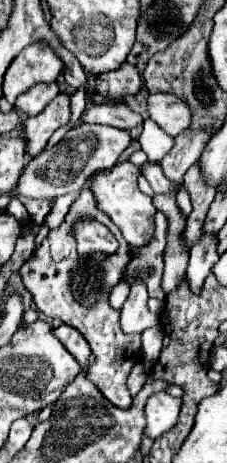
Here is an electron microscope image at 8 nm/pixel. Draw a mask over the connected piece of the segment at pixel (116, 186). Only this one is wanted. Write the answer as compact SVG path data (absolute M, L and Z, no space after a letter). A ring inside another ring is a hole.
M123 161L119 165L115 165L113 169L109 169L109 175L97 173L91 181L91 191L95 195L97 207L111 217L111 221L121 229L123 237L127 239L127 243L131 247L141 247L143 243L147 243L147 239L153 237L153 229L155 229L153 215L157 211L153 207L151 197L147 197L139 191L137 175L139 175L139 169L131 161Z

